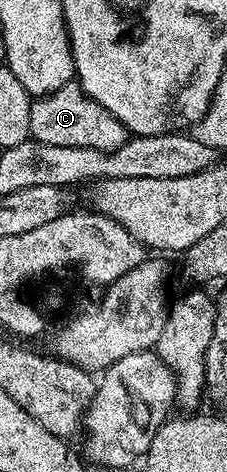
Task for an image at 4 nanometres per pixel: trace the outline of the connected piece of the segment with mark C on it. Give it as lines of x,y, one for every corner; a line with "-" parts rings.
76,80
69,81
51,95
31,100
29,135
34,141
51,143
55,147
91,147
99,151
115,151
127,140
123,123
92,101

